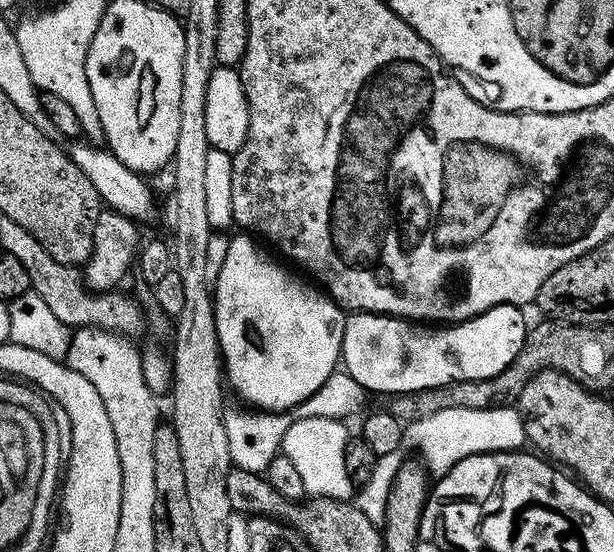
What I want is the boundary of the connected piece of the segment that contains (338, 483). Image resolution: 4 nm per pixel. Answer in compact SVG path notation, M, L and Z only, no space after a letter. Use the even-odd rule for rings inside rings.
M310 417L291 425L286 432L282 455L294 462L309 497L347 501L353 499L354 486L350 482L350 474L346 474L346 446L350 439L346 425L343 419Z

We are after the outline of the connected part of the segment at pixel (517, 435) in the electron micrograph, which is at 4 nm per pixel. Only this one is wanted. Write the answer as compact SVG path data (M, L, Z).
M458 407L438 410L426 418L409 421L404 427L401 447L406 450L419 448L421 461L427 471L433 477L439 478L449 472L462 458L475 455L477 448L483 448L485 452L515 451L521 449L526 441L524 420L517 407L496 407L486 410Z

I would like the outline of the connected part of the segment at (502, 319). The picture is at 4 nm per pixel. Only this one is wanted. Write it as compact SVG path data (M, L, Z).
M499 304L474 319L447 326L425 326L378 312L352 312L345 319L341 361L350 378L354 378L365 391L380 392L385 396L426 390L455 380L485 380L501 373L514 362L518 350L522 350L530 327L529 321L524 321L524 312L523 307L515 304Z

